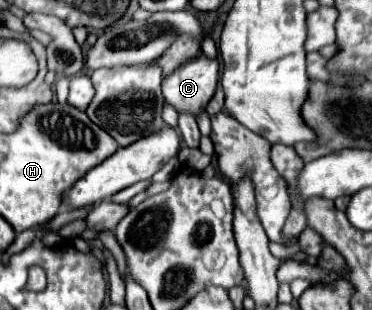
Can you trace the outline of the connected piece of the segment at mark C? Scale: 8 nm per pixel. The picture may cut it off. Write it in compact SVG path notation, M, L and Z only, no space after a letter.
M198 53L162 79L162 95L176 111L202 111L214 95L220 67L216 59Z

